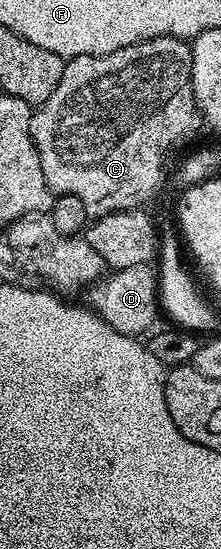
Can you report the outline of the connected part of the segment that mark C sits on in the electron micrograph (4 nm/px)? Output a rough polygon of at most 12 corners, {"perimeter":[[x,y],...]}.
{"perimeter":[[185,37],[66,62],[30,115],[91,219],[145,207],[203,129]]}

